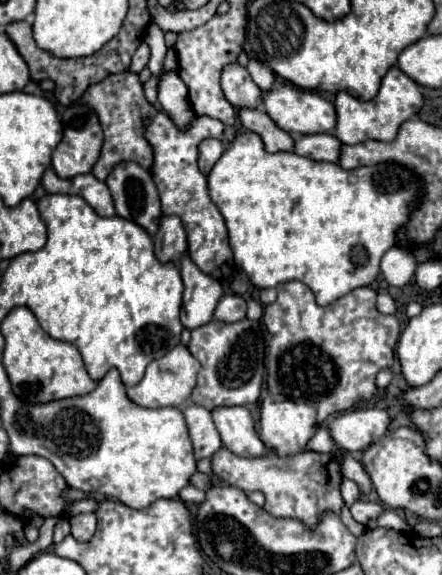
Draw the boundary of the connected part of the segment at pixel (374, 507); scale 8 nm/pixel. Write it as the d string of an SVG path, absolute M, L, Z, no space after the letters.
M357 500L355 504L351 504L351 514L357 522L367 524L369 520L377 520L379 514L383 512L383 506L377 502L369 502L369 500Z

